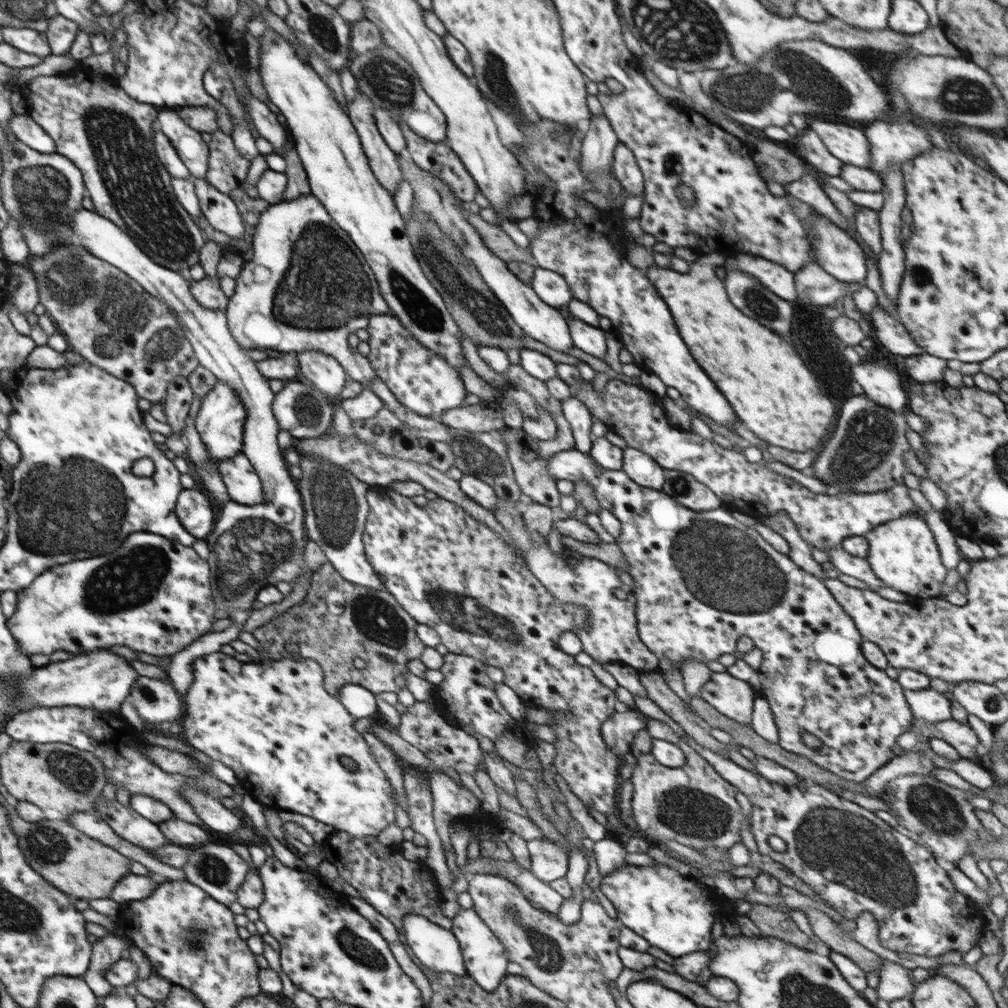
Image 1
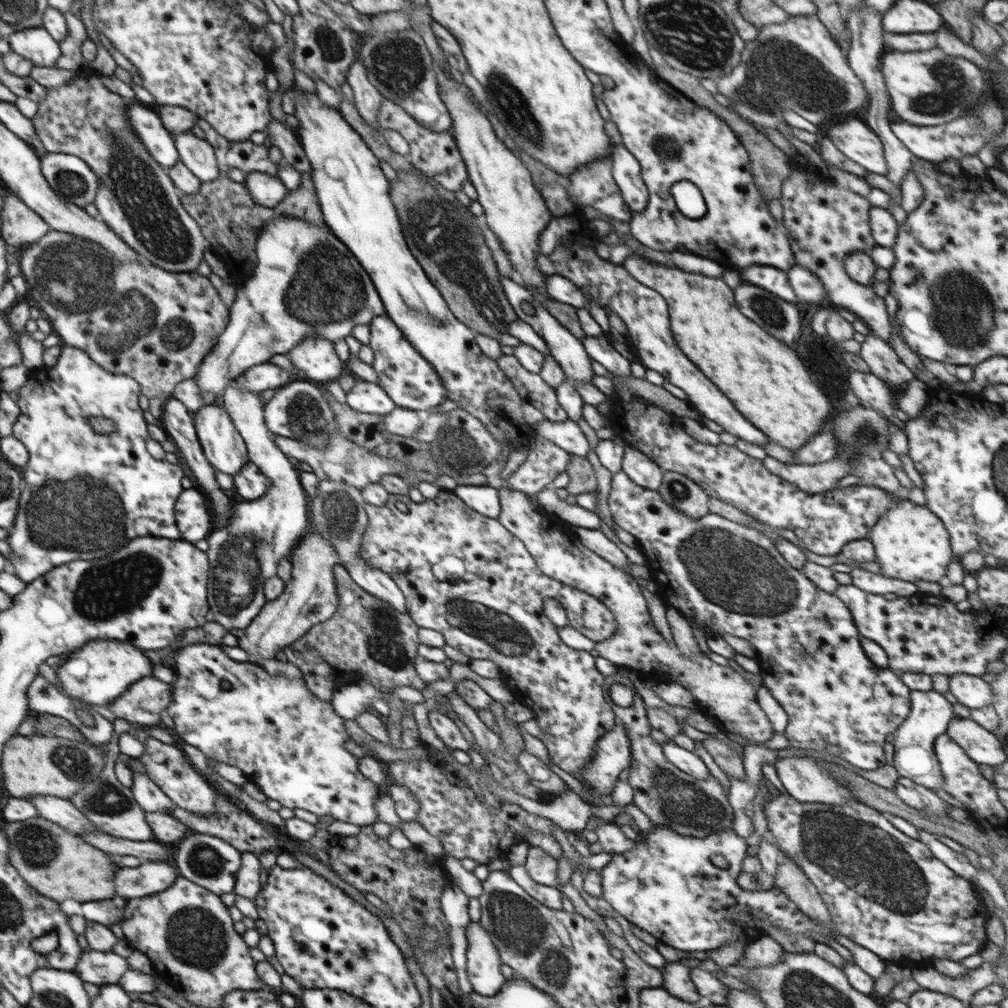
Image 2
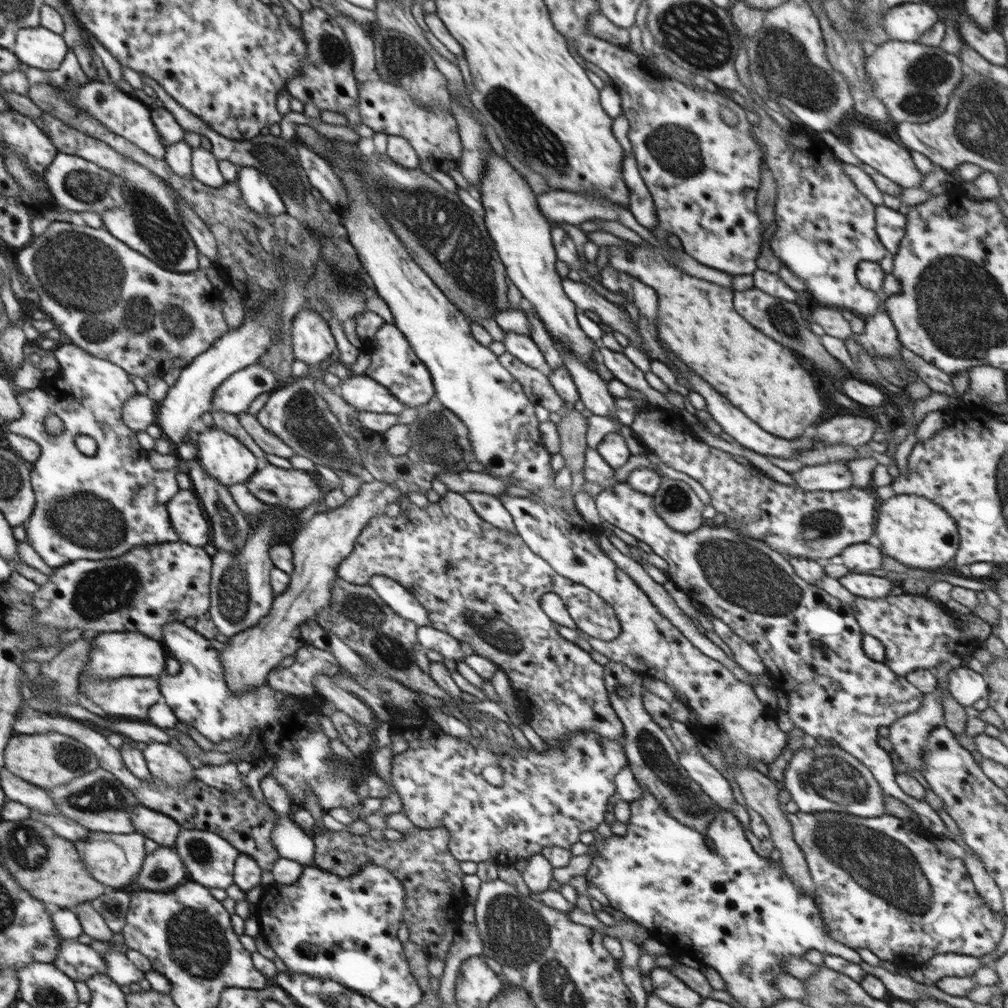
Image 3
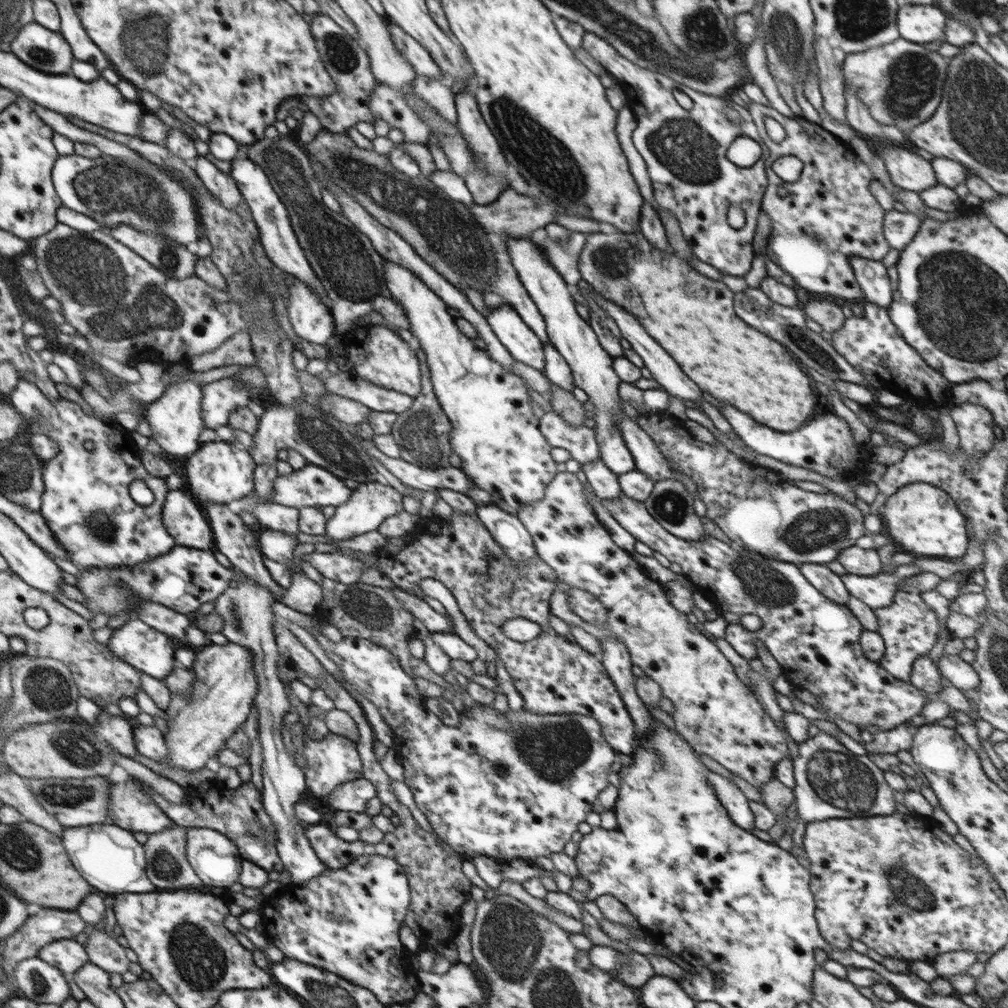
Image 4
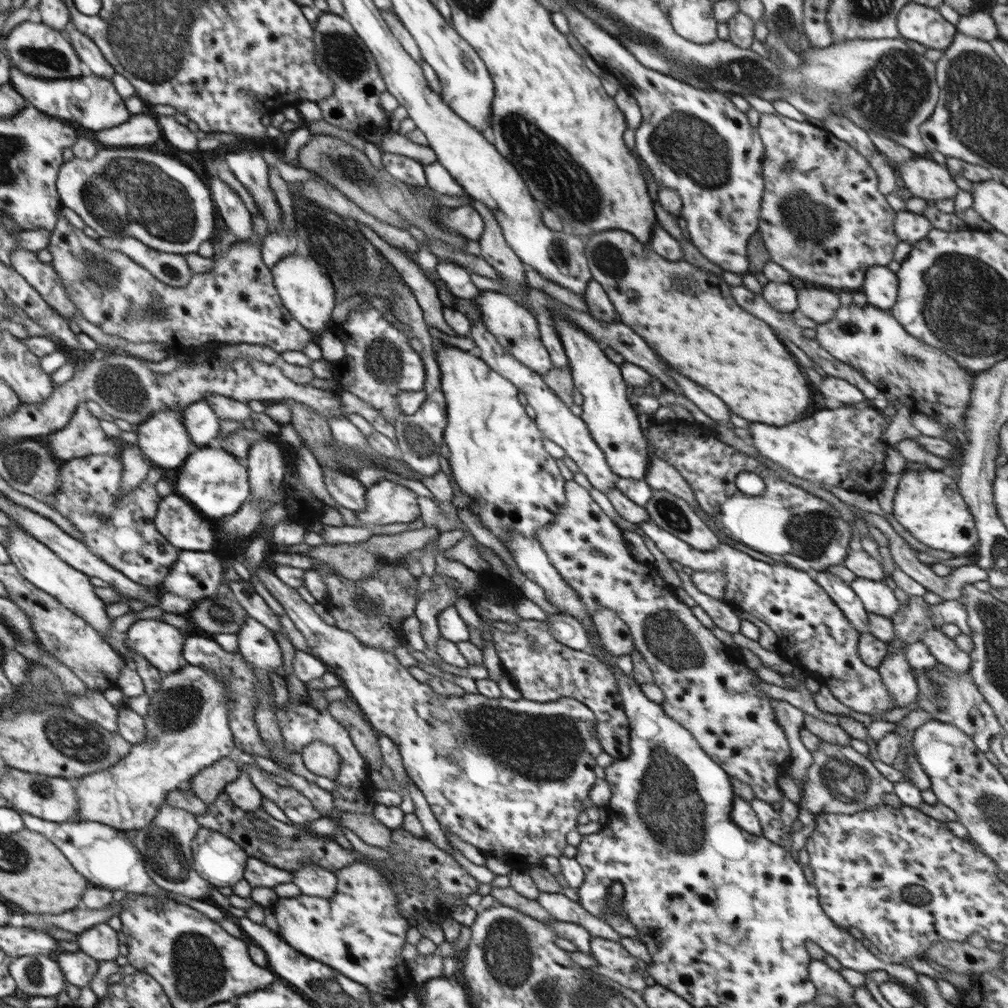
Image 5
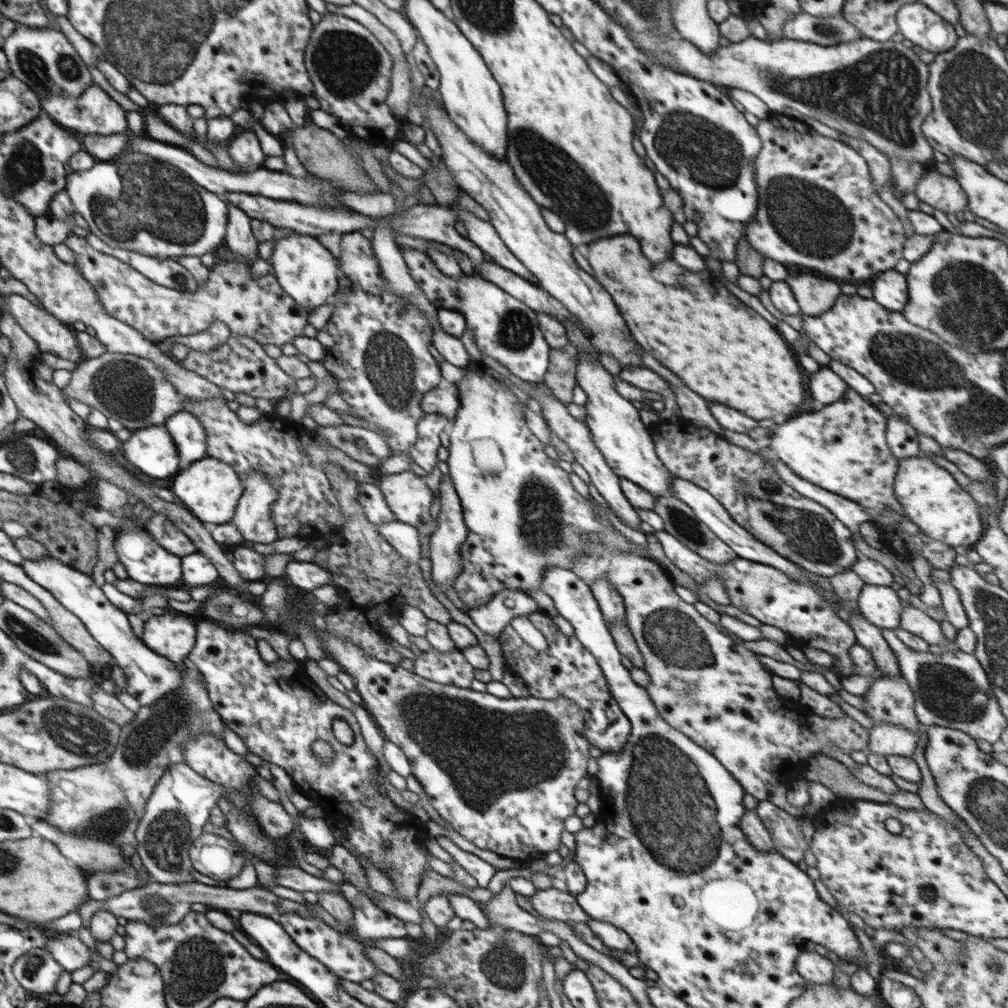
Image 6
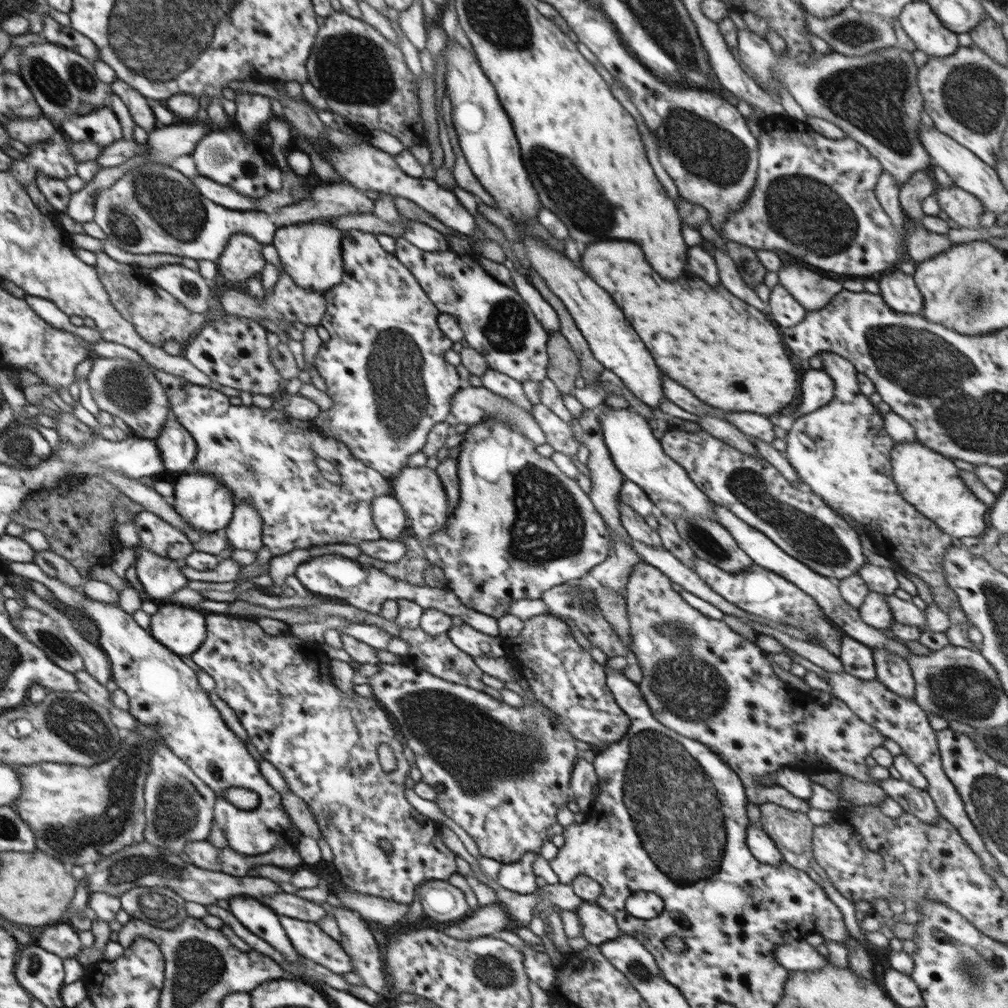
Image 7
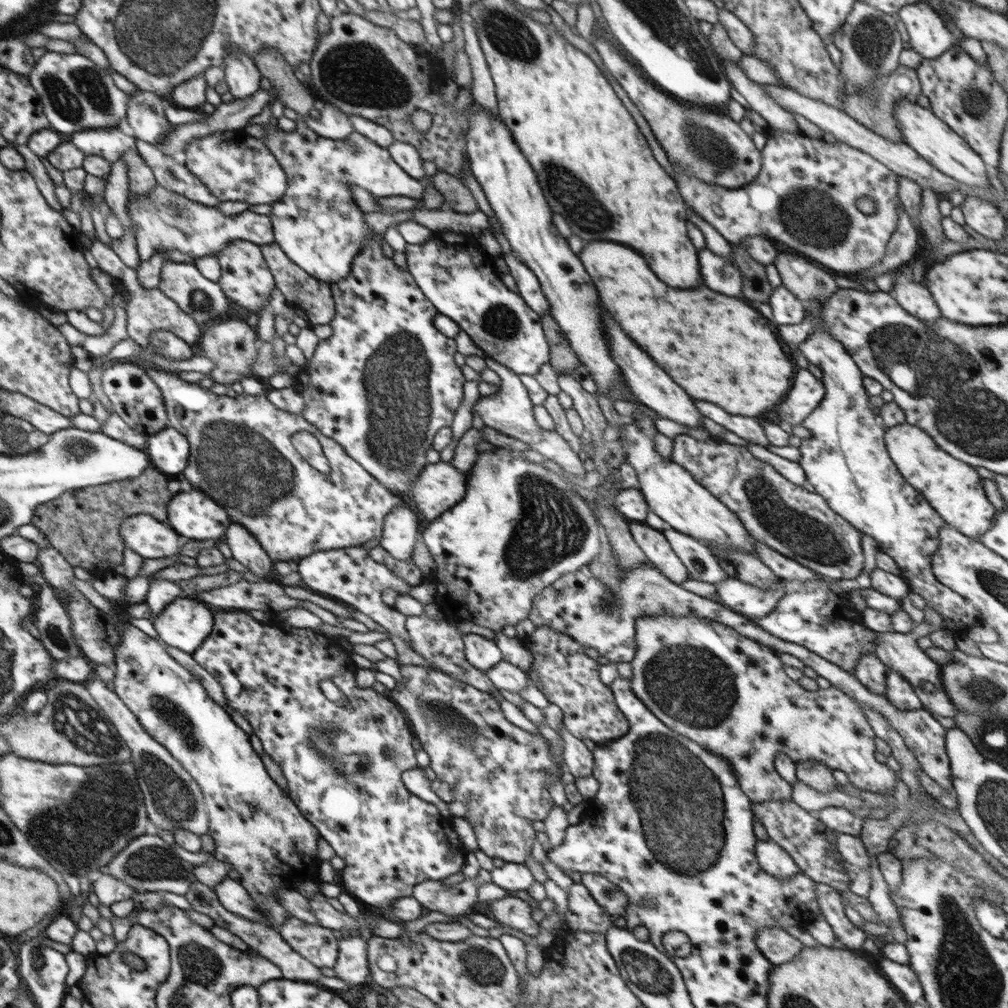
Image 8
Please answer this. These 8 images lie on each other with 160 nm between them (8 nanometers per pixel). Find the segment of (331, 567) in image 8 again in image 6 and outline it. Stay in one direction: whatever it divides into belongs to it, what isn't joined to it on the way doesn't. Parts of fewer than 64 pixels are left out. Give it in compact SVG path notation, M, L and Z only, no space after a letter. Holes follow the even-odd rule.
M289 561L285 566L295 590L313 591L323 586L332 586L332 573L314 562Z

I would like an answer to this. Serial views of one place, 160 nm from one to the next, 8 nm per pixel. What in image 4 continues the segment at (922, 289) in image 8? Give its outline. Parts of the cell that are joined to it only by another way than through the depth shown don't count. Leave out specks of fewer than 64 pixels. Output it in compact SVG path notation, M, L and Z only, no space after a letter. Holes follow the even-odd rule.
M856 257L851 259L851 265L865 302L888 308L892 303L893 291L882 261Z

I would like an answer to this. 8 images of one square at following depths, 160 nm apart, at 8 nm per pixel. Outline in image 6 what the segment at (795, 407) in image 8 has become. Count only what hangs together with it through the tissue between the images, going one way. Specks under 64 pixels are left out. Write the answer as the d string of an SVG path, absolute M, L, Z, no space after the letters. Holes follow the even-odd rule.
M821 367L822 370L814 372L810 376L808 388L814 398L816 406L827 406L833 402L842 400L844 393L847 393L848 385L828 367Z

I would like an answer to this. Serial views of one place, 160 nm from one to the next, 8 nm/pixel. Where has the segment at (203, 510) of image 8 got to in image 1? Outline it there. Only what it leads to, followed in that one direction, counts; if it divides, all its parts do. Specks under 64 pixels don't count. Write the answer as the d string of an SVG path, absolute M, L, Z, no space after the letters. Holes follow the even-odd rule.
M217 380L216 386L202 399L194 421L200 439L214 462L231 459L242 451L246 415L246 409L235 391L232 391L224 381Z

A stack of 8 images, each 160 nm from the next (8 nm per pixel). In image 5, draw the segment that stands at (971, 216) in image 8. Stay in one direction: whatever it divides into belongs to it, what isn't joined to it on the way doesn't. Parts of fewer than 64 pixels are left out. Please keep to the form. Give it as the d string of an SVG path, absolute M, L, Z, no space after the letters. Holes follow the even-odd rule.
M928 155L916 156L912 160L907 160L898 166L896 174L902 186L910 191L912 196L923 198L928 202L935 202L943 198L954 198L958 192L959 186L952 179L951 172L946 166L936 163Z

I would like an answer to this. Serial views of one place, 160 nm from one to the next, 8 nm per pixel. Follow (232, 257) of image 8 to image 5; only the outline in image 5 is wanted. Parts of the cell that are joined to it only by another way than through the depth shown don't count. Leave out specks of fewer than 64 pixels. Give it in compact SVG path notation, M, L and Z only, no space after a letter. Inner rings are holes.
M210 175L209 181L211 197L227 228L239 240L248 241L253 232L251 219L254 217L250 215L240 196L228 184L213 175Z

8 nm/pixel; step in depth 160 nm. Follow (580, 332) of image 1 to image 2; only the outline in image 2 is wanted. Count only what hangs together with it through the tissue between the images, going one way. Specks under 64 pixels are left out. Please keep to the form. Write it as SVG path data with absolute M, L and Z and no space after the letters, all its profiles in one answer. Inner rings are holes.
M584 336L582 346L592 360L600 363L607 371L618 377L630 377L630 363L628 359L621 356L614 348L606 336L592 337Z

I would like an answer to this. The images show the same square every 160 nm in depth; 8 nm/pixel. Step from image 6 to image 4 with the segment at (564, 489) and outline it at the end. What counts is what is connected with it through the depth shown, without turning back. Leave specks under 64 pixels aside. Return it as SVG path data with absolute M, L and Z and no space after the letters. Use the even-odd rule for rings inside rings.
M385 258L384 266L385 279L387 280L388 290L392 293L392 300L396 300L396 303L400 304L400 306L404 308L406 318L408 318L408 322L410 322L410 334L407 335L407 337L412 343L418 344L419 349L424 352L424 355L426 355L426 364L428 364L433 391L439 400L442 410L451 422L452 436L450 436L450 445L452 445L452 449L455 454L460 457L460 460L462 460L463 467L461 469L468 475L468 478L475 483L476 487L482 488L482 490L486 490L486 492L490 492L495 499L492 502L494 505L508 514L517 516L518 511L521 509L521 504L532 504L533 502L538 502L545 497L546 487L558 474L558 471L556 470L557 462L551 456L553 447L546 442L546 438L544 438L541 433L541 430L539 429L539 418L534 415L532 405L530 405L530 401L532 399L530 395L528 395L529 388L524 384L524 382L522 382L522 379L519 376L516 376L516 374L510 371L504 370L504 367L496 363L496 360L488 355L486 350L477 348L472 340L468 339L468 337L466 337L464 333L458 329L455 318L448 314L448 306L446 303L444 303L444 301L442 301L442 299L440 299L440 297L431 288L428 288L428 285L424 284L424 281L420 280L420 277L416 276L410 268L404 268L387 258Z

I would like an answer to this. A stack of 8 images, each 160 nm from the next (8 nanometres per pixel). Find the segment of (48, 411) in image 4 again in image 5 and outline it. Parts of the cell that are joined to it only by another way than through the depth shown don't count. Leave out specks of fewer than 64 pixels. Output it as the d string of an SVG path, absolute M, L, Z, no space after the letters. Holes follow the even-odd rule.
M94 454L60 462L60 466L61 485L54 492L57 500L52 508L68 518L83 534L83 543L92 554L100 557L106 564L127 576L132 582L153 589L158 588L165 576L168 576L172 564L176 562L179 550L156 530L154 519L162 497L158 495L154 486L150 486L143 480L138 488L133 488L130 492L121 492L123 464L118 457Z

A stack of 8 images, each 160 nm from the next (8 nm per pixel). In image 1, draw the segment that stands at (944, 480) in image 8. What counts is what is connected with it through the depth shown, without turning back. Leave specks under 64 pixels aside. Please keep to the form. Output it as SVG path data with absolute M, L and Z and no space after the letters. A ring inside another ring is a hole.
M919 513L879 524L865 537L869 542L866 560L886 587L906 593L912 600L938 597L948 588L948 570L942 562L934 533Z

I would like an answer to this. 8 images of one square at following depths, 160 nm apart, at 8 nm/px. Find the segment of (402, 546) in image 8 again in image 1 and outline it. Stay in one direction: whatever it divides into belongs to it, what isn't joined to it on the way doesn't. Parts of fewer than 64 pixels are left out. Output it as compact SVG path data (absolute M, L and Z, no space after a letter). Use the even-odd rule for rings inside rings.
M244 453L215 463L232 501L249 507L264 500L262 481Z

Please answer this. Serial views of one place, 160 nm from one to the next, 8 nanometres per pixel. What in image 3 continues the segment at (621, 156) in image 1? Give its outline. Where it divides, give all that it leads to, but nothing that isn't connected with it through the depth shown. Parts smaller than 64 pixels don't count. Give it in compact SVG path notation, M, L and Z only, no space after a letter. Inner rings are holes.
M625 154L622 161L622 168L623 179L629 190L628 209L642 226L652 231L659 223L655 202L639 173L635 157Z

